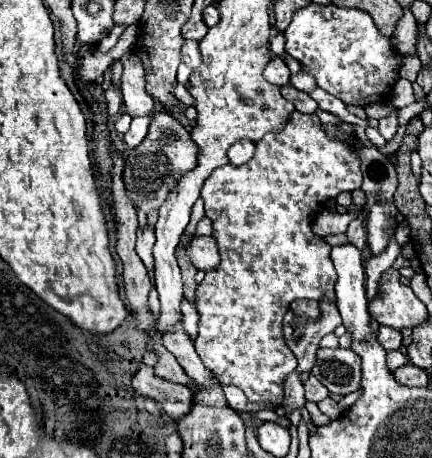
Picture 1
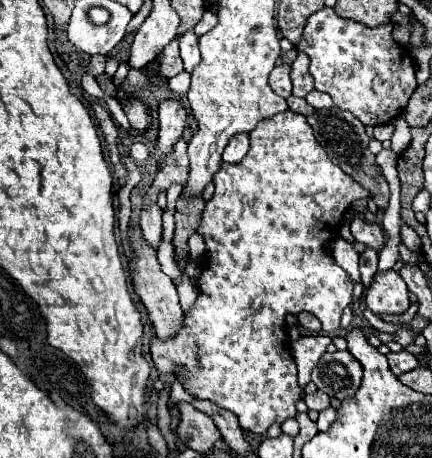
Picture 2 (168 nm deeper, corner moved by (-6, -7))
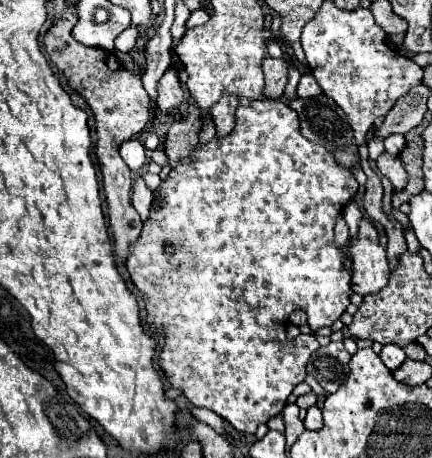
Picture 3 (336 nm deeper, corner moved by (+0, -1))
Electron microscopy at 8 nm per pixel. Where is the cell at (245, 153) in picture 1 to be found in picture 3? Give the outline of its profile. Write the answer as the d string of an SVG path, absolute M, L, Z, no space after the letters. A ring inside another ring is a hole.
M220 97L218 105L212 109L212 121L220 137L226 137L234 129L234 111L240 105L236 97Z

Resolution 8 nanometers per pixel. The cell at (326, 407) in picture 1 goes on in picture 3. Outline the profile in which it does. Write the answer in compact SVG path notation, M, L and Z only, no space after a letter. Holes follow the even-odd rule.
M310 407L308 413L306 413L306 419L304 419L304 427L310 429L310 431L316 431L322 427L322 413L318 407Z

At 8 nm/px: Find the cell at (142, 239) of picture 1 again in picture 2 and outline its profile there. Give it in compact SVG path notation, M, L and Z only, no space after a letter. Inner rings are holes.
M156 203L142 207L140 229L150 247L160 245L160 241L162 241L162 209Z

